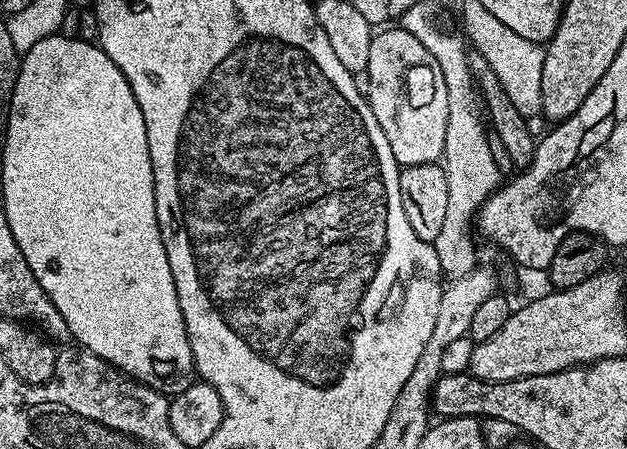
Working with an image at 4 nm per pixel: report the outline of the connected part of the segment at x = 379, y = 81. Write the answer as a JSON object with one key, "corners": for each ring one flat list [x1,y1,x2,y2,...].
{"corners":[[385,28,380,32,374,33,371,40,371,56,367,59,367,68,365,69,367,79,369,78,369,90,367,86,369,107,375,116,375,120,379,120,379,128,383,128,383,136,387,136,387,144,391,144,391,152,395,156,398,167,404,168,406,166,436,163,444,155,445,137,447,136,447,84,443,80,443,72,439,68,439,64,431,56,431,52,427,52,427,48,423,48,423,44,419,40,415,40,415,36,411,36,411,32,400,28,389,29,393,28]]}

